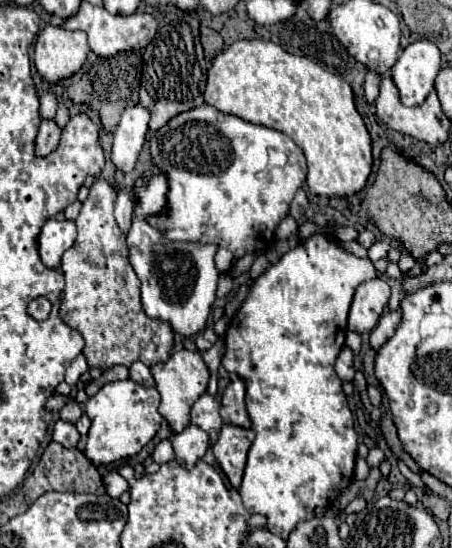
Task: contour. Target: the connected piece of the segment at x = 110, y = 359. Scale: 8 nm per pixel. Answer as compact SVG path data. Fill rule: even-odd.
M97 178L89 188L89 198L75 220L77 240L63 254L65 294L61 302L61 318L85 338L83 354L91 368L111 368L115 364L129 366L137 360L143 364L157 364L169 358L173 346L173 328L169 322L149 318L139 306L139 280L129 264L123 234L115 222L113 206L117 192L105 180ZM91 252L99 252L101 260L93 262Z

